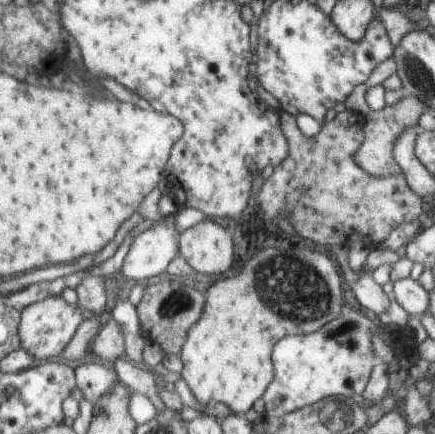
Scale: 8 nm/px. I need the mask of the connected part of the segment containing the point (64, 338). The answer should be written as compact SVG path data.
M64 295L35 303L24 313L24 321L20 326L24 347L30 350L30 353L33 353L37 357L37 361L41 363L59 359L59 355L62 355L62 351L76 337L76 333L84 321L86 321L86 317L84 317L83 307L80 304L74 305L69 302Z

